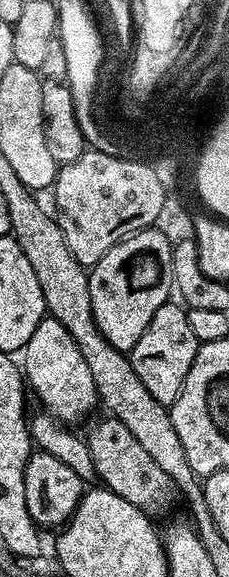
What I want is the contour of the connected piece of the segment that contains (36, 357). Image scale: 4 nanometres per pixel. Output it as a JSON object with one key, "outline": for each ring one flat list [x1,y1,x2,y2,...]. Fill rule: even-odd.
{"outline":[[45,316,41,324,37,324,37,332,29,336,29,344,23,356,21,366,25,371,26,385,32,395,35,393,43,401,42,409,51,417,64,424,73,424,71,422,85,417,91,409,96,409,95,385,89,372,89,364,85,364,81,348,77,348,73,336,65,332,65,328,57,319]]}

